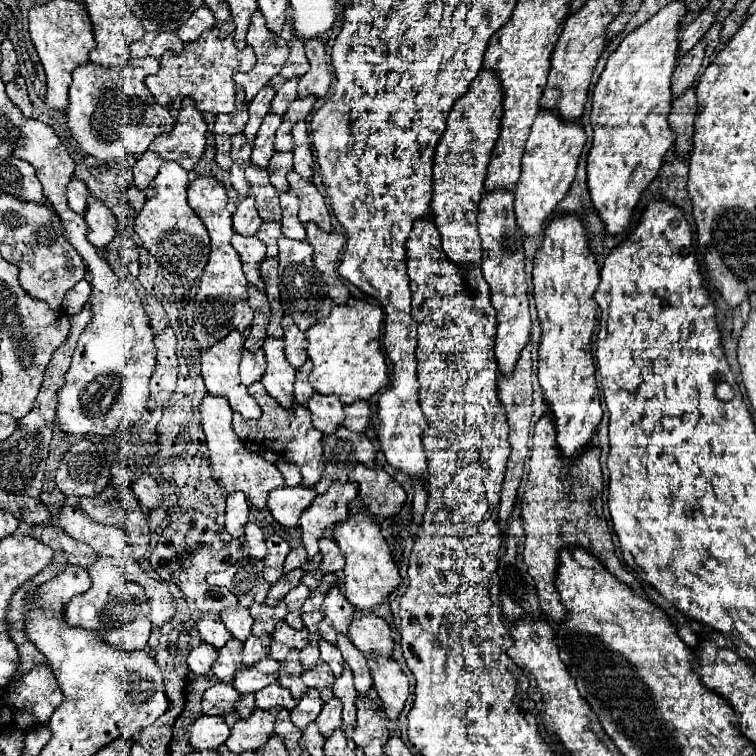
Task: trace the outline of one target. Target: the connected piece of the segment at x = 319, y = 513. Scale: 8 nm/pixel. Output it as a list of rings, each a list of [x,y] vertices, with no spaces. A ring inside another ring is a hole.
[[[334,482],[326,494],[318,496],[316,502],[304,510],[300,516],[300,530],[308,558],[318,554],[318,540],[324,536],[324,530],[348,518],[348,504],[354,500],[354,492],[358,492],[354,482]]]

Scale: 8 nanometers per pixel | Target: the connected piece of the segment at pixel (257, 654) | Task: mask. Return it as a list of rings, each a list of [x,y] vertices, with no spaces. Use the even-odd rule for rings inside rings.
[[[268,634],[260,636],[260,638],[254,638],[250,636],[246,642],[244,642],[244,650],[242,650],[242,660],[246,666],[254,666],[256,662],[260,662],[262,658],[266,658],[270,654],[270,642],[272,638]]]

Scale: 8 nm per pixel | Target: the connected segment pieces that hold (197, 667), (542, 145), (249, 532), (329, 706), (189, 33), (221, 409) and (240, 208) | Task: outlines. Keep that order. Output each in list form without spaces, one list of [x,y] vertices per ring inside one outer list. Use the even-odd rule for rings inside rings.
[[[202,642],[198,648],[194,648],[188,654],[188,666],[196,676],[208,676],[212,670],[212,664],[216,662],[216,656],[218,656],[218,650]]]
[[[540,110],[530,138],[526,140],[526,150],[522,156],[522,176],[514,188],[514,210],[518,226],[528,234],[536,236],[544,230],[546,218],[550,218],[556,204],[566,196],[570,184],[576,176],[578,158],[586,144],[586,134],[580,122],[566,122],[554,110]]]
[[[250,522],[246,526],[246,542],[250,546],[250,558],[256,558],[256,560],[266,558],[266,538],[264,538],[264,534],[260,534],[258,524]]]
[[[332,698],[330,702],[326,702],[322,706],[322,712],[316,718],[316,724],[324,734],[324,738],[332,736],[342,724],[342,702],[338,698]]]
[[[208,8],[196,10],[180,28],[178,28],[178,38],[182,42],[194,42],[204,30],[210,30],[214,26],[214,14]]]
[[[206,396],[202,402],[202,428],[206,434],[206,440],[240,440],[232,432],[232,410],[228,402],[222,398]]]
[[[248,196],[248,198],[244,198],[236,206],[236,212],[234,212],[234,230],[238,234],[242,234],[242,236],[254,236],[260,226],[262,226],[262,220],[260,220],[260,216],[256,212],[254,198]]]

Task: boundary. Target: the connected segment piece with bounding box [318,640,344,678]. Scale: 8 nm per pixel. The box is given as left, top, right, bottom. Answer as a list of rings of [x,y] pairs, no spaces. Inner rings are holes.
[[[320,640],[318,646],[320,646],[320,658],[332,668],[332,674],[338,678],[344,670],[344,658],[342,658],[340,650],[334,644],[326,642],[326,640]]]

